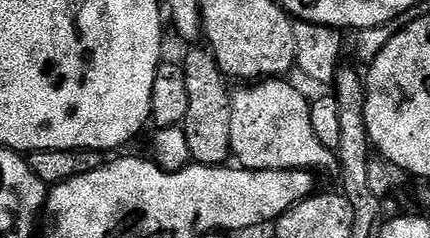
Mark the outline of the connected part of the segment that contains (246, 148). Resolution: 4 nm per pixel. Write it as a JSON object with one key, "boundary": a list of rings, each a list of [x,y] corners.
{"boundary":[[[268,78],[253,84],[242,84],[231,93],[232,100],[232,144],[233,161],[243,170],[326,170],[336,162],[335,151],[324,148],[312,132],[310,115],[311,99],[305,98],[292,83],[282,78]]]}

